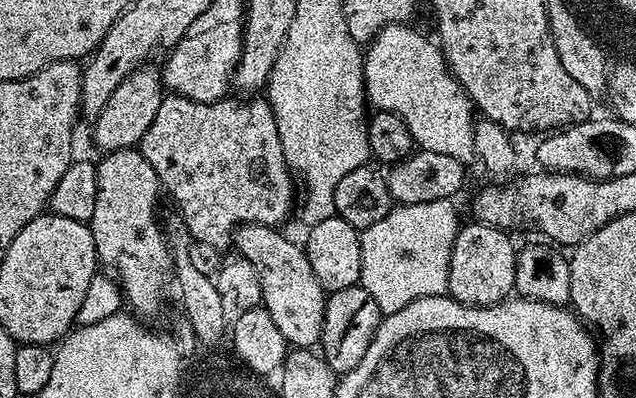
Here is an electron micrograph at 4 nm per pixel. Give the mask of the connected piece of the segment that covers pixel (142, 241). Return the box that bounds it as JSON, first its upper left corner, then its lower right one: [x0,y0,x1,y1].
[89,147,173,318]

